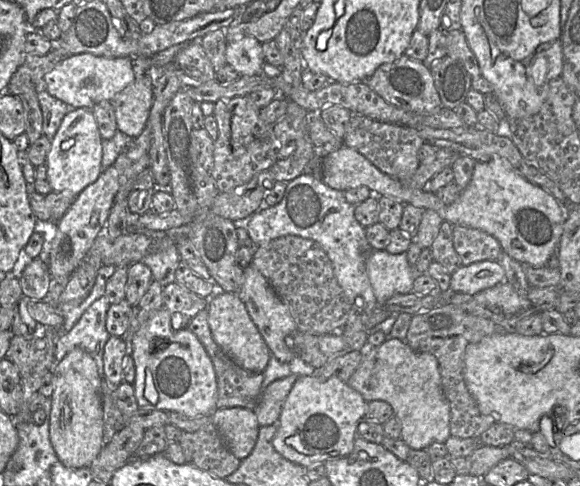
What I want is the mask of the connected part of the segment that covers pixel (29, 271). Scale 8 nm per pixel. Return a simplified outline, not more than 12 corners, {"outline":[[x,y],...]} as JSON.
{"outline":[[40,257],[27,264],[19,280],[23,295],[42,300],[53,284]]}

